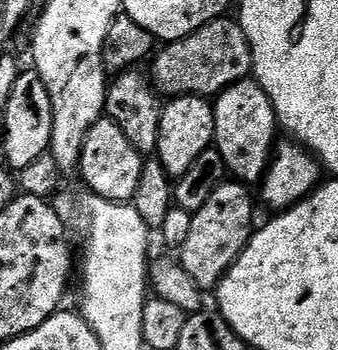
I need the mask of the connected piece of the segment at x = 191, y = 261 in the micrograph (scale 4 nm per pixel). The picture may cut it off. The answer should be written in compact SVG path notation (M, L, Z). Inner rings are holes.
M239 182L222 183L210 194L206 206L192 213L190 235L178 249L178 263L186 270L186 274L190 274L190 278L194 278L201 290L215 289L252 236L252 200L248 192L249 189Z

